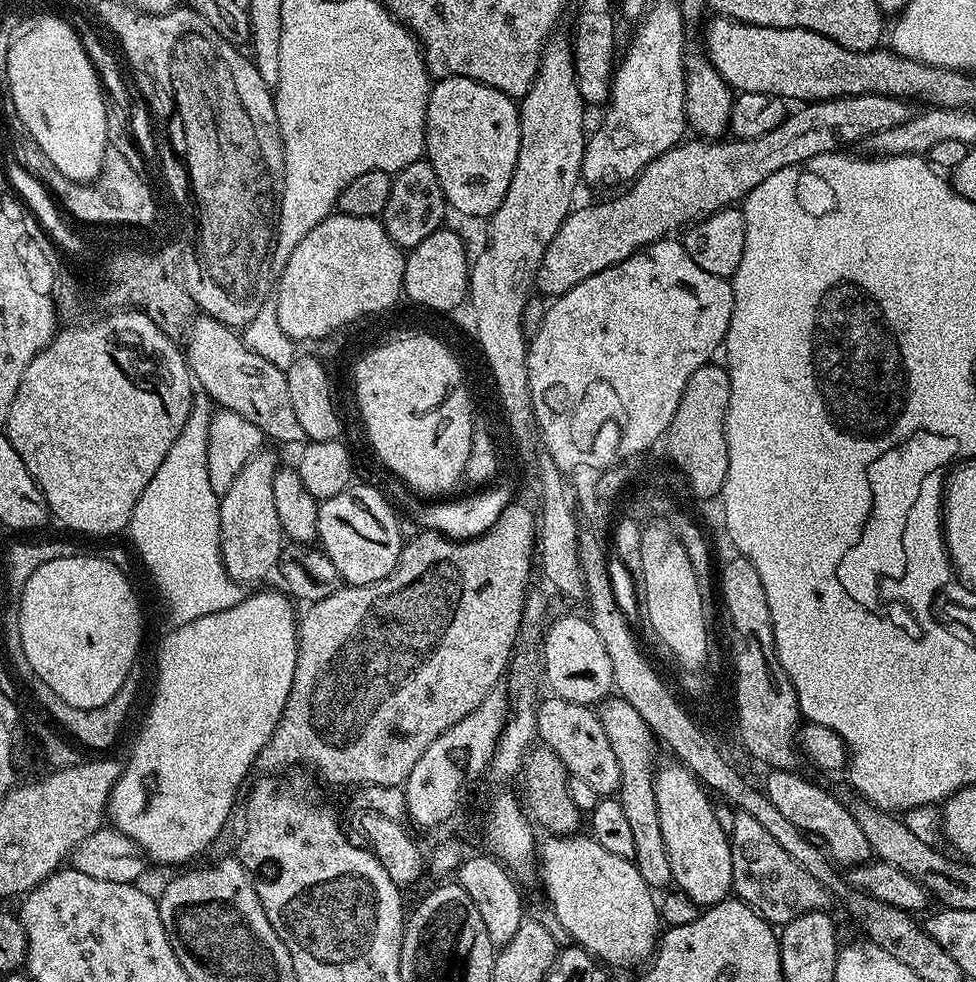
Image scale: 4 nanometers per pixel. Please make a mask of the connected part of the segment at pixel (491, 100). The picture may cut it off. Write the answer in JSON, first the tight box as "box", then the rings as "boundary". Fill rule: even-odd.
{"box":[424,76,520,218],"boundary":[[[451,76],[436,80],[428,94],[426,126],[424,127],[424,151],[428,165],[438,174],[438,182],[444,191],[447,207],[464,216],[487,218],[502,206],[506,190],[510,190],[510,178],[518,162],[520,145],[520,110],[517,101],[477,80]]]}

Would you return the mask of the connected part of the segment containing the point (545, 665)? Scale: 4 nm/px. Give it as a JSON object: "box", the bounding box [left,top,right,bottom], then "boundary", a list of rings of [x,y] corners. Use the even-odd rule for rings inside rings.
{"box":[542,616,614,705],"boundary":[[[560,616],[554,620],[547,625],[542,645],[542,672],[546,680],[548,676],[548,684],[552,687],[549,689],[570,702],[599,705],[614,688],[606,645],[598,638],[598,630],[594,630],[591,619]]]}

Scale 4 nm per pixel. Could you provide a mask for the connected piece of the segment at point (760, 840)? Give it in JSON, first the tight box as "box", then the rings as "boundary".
{"box":[730,811,834,926],"boundary":[[[737,811],[735,815],[736,821],[730,824],[732,887],[739,899],[773,926],[789,924],[798,918],[798,914],[819,912],[827,909],[828,903],[833,903],[834,897],[826,886],[812,878],[757,819],[742,811]]]}

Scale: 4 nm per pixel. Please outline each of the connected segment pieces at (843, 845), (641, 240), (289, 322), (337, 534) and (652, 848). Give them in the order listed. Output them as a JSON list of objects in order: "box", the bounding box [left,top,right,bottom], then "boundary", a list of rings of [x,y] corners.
[{"box":[762,768,873,866],"boundary":[[[777,768],[769,771],[768,781],[762,784],[770,802],[778,808],[783,817],[788,818],[794,826],[805,834],[824,839],[823,847],[828,856],[837,865],[855,866],[873,859],[872,848],[862,834],[862,828],[855,821],[854,814],[848,804],[844,805],[836,796],[831,796],[820,784],[799,776],[799,771]]]},{"box":[535,92,914,298],"boundary":[[[873,92],[857,96],[839,96],[833,100],[813,100],[797,107],[800,108],[797,112],[789,111],[784,121],[774,130],[758,138],[685,139],[675,148],[666,150],[658,158],[651,160],[640,171],[640,175],[631,181],[629,188],[632,189],[629,192],[624,192],[613,200],[604,200],[601,204],[588,204],[585,208],[573,207],[562,222],[562,226],[558,226],[558,234],[554,234],[554,242],[546,246],[546,254],[542,258],[540,268],[536,271],[535,287],[548,298],[555,298],[564,292],[569,292],[574,286],[578,286],[578,282],[630,258],[630,254],[634,254],[639,248],[645,248],[655,240],[665,239],[666,234],[675,233],[672,232],[675,228],[683,229],[698,220],[705,220],[719,208],[739,205],[758,185],[766,182],[770,174],[786,166],[801,164],[818,154],[834,152],[848,146],[844,144],[856,144],[859,140],[867,141],[882,130],[894,130],[894,126],[902,126],[902,122],[906,122],[914,115],[914,108],[911,106],[913,107],[907,99],[899,96]]]},{"box":[274,216,404,342],"boundary":[[[327,216],[294,246],[286,266],[278,273],[274,284],[278,326],[293,342],[319,342],[356,320],[371,317],[372,312],[394,307],[404,290],[404,257],[379,219]]]},{"box":[318,483,402,585],"boundary":[[[353,483],[342,494],[319,501],[318,544],[337,567],[345,585],[378,582],[394,570],[402,539],[398,530],[398,512],[388,505],[388,500],[376,488],[368,484]]]},{"box":[598,698,672,890],"boundary":[[[608,698],[599,705],[598,715],[606,738],[610,738],[610,747],[618,758],[620,771],[620,791],[618,799],[626,818],[630,822],[630,831],[634,834],[634,854],[632,860],[638,874],[646,878],[649,888],[664,890],[672,884],[670,858],[662,842],[662,826],[658,826],[658,802],[656,801],[656,746],[658,740],[652,727],[630,706],[630,702],[619,698]]]}]

